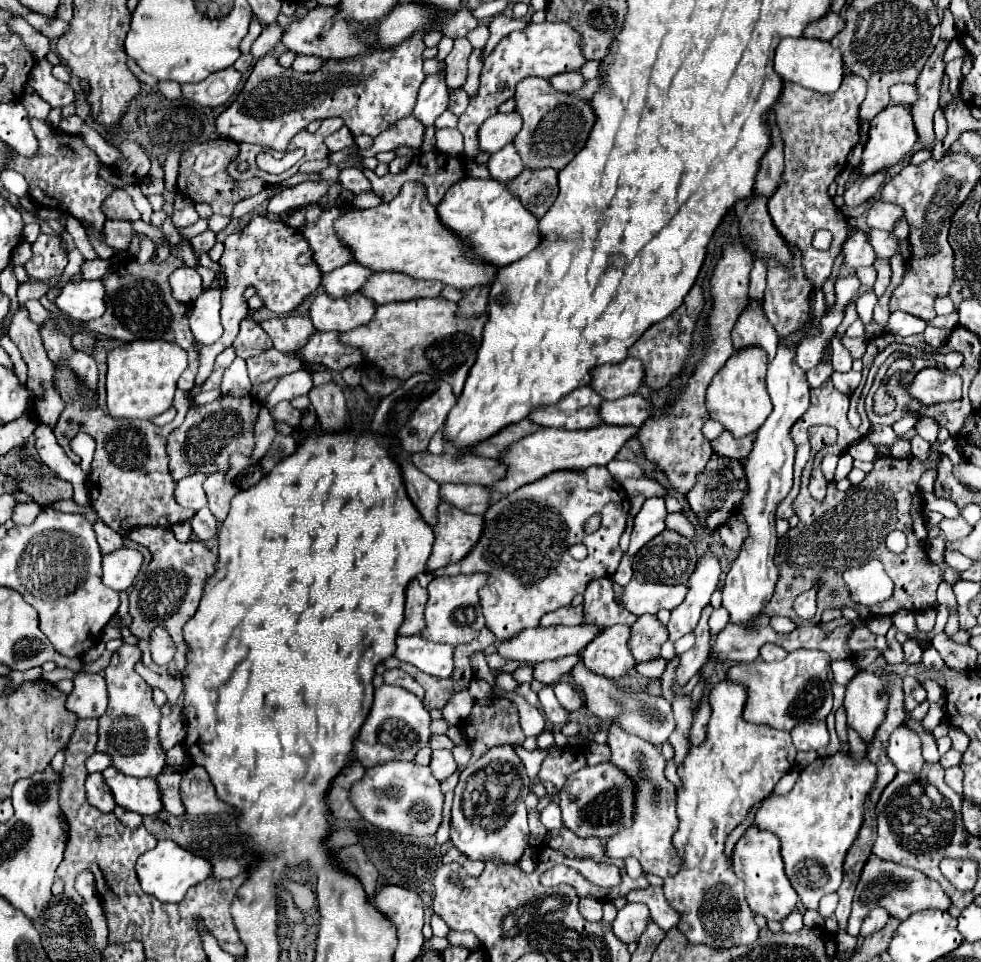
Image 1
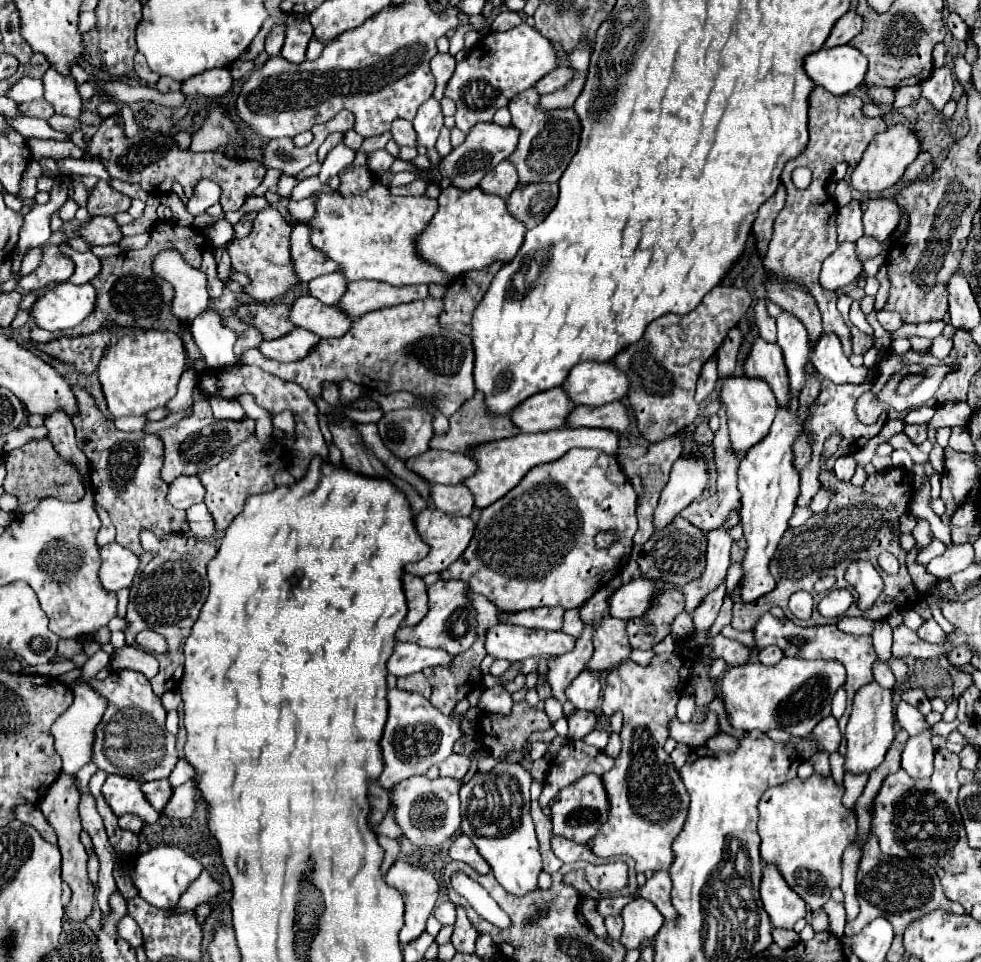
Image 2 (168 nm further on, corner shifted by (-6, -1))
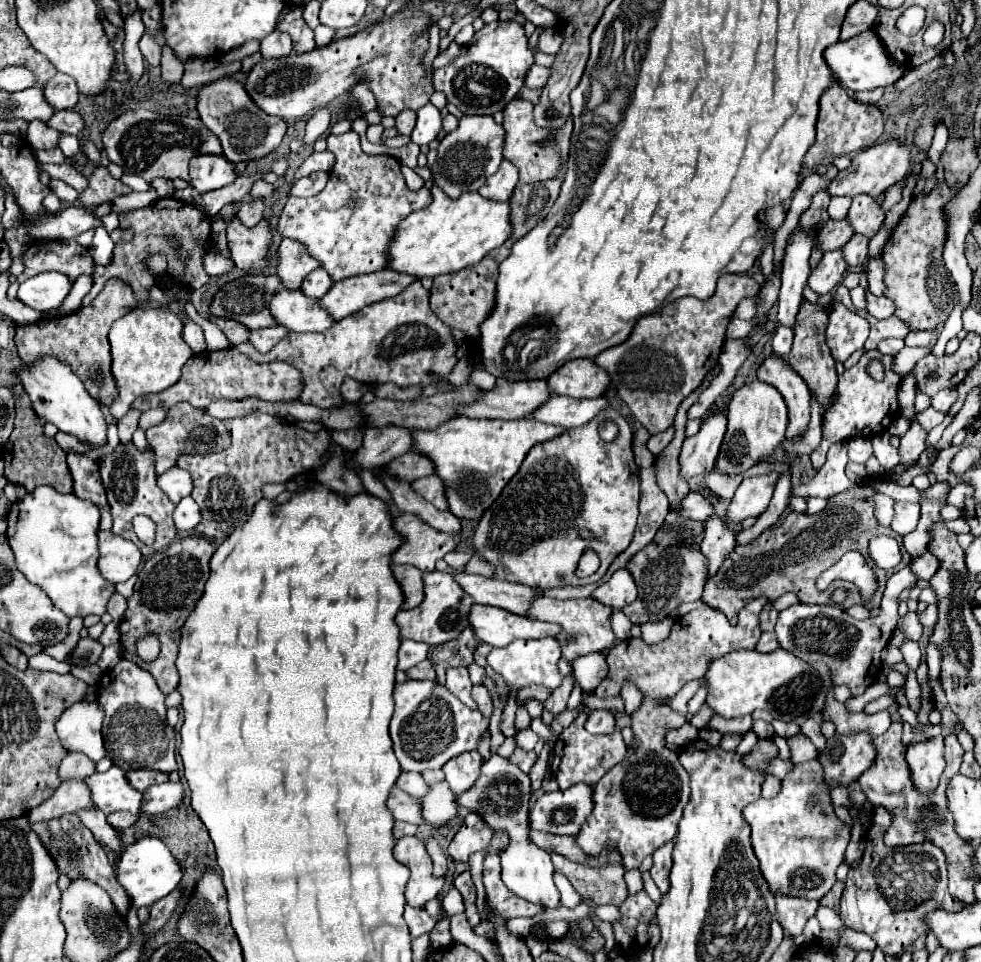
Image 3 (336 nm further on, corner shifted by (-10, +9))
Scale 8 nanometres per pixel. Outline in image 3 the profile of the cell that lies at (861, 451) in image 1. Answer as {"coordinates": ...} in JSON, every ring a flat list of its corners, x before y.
{"coordinates":[[899,415,891,425,889,425,889,435,899,435,899,437,903,437,905,433,907,433,907,429,909,429,909,419,905,419,903,415]]}

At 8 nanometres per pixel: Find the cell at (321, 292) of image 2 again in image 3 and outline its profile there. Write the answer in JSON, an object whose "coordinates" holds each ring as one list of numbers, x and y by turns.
{"coordinates":[[317,267,317,269,313,269,313,271,303,279,301,291,303,291,307,297,311,297,311,299,321,299,321,297,329,291,331,285,333,285,333,281,331,281,331,277,327,275,327,271,321,269,321,267]]}

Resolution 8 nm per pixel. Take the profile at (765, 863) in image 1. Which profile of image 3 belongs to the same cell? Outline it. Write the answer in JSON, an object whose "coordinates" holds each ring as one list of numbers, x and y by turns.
{"coordinates":[[775,897,775,899,777,899,779,923,791,937,801,935,805,923,811,917,815,917,819,909,819,901,813,899,797,899,797,897]]}

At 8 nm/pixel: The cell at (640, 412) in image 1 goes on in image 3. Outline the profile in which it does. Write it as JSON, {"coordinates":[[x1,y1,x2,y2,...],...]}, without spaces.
{"coordinates":[[553,395,549,403,543,403,537,411,533,411,533,419,559,427,579,427,589,423,599,411,607,407,607,399,573,399,573,397,557,397]]}

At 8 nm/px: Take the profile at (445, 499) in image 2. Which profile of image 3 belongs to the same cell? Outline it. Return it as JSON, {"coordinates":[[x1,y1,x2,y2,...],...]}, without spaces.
{"coordinates":[[429,475,429,477,421,477,417,481,411,483,413,491,419,493,425,501,433,503,437,509,445,511,447,503,445,503,445,485,441,483,441,479,437,475]]}

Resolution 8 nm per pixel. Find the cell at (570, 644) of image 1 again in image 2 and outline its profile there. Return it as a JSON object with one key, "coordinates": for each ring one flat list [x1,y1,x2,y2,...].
{"coordinates":[[497,623,487,631,485,649,495,659,523,661,529,657,559,657,573,649,575,639,563,631,527,629,509,623]]}

